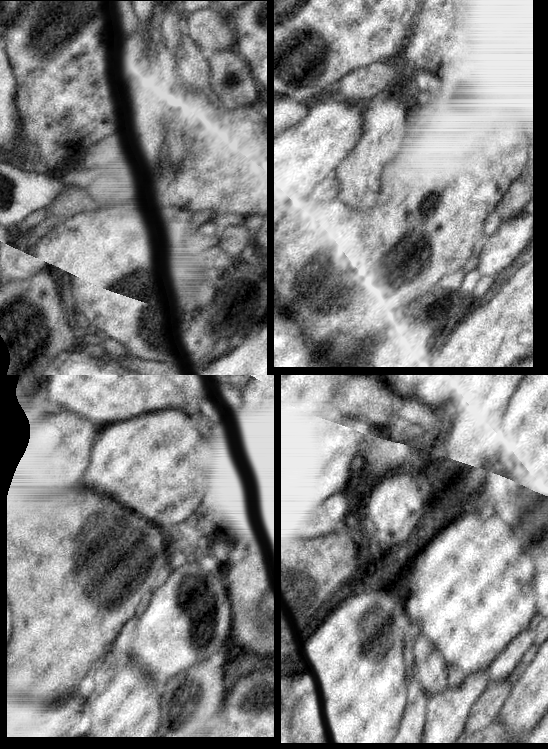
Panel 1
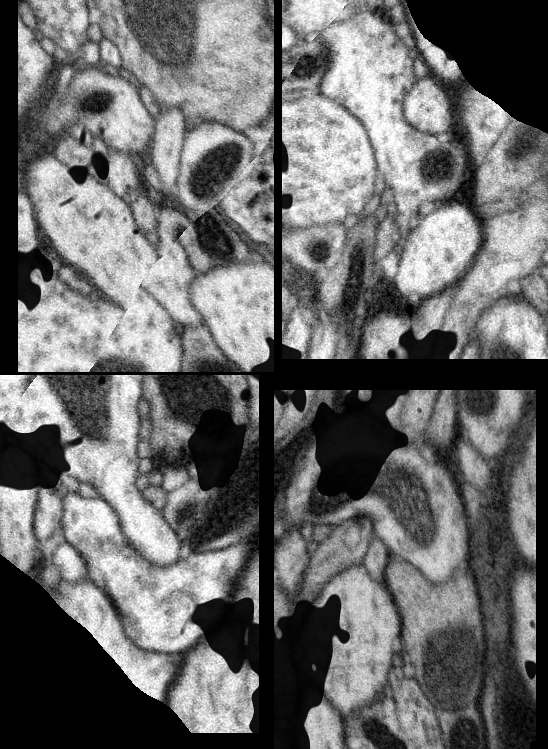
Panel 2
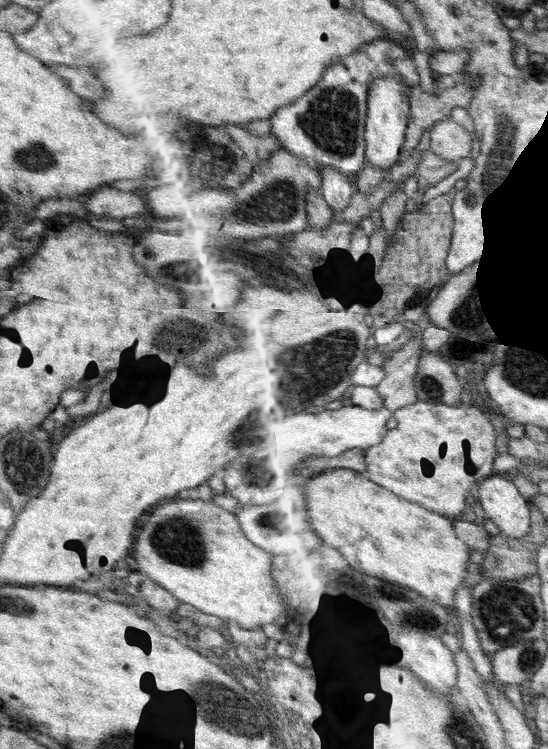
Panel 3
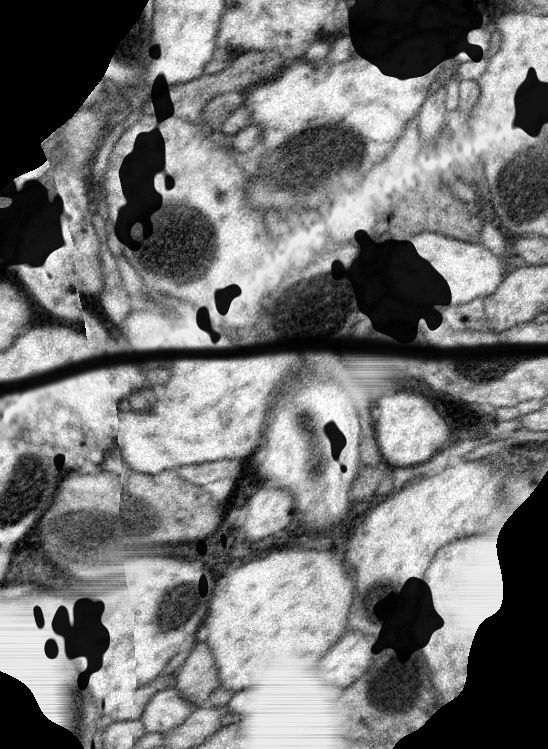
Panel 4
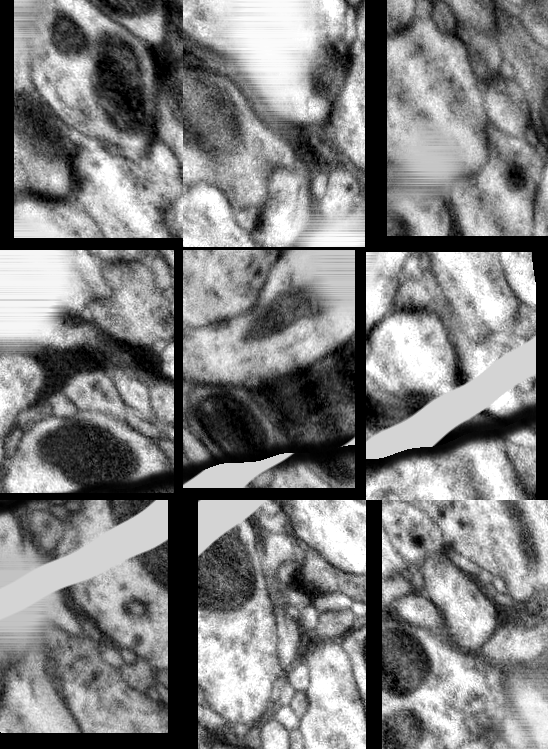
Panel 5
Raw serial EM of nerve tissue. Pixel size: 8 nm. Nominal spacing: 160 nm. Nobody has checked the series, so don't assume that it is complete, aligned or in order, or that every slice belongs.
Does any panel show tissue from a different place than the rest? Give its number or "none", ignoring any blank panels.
3

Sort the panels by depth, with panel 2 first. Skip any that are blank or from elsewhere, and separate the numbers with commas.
2, 5, 4, 1

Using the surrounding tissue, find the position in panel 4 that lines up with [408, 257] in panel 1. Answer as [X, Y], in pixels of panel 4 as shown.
[484, 371]

